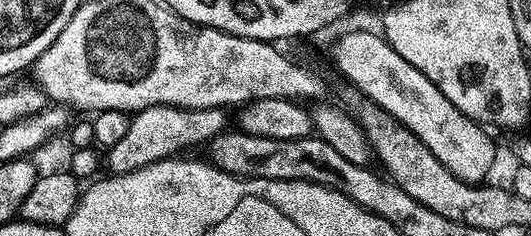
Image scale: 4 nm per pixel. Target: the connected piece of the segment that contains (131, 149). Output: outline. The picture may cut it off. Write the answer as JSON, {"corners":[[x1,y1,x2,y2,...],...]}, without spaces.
{"corners":[[153,106,137,111,128,124,128,133,112,144,104,154,104,166,111,175,136,172,161,158,181,155,189,146,205,147,217,134,227,129,227,111,223,107,180,108,179,106]]}

